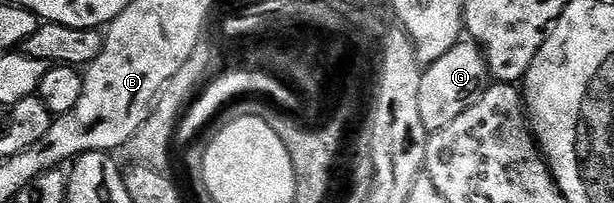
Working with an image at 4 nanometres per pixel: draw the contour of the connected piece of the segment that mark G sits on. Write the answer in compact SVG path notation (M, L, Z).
M472 40L456 42L439 60L428 63L422 69L419 84L419 116L429 131L438 130L451 124L483 96L486 86L490 85L491 75L485 59L485 51Z

